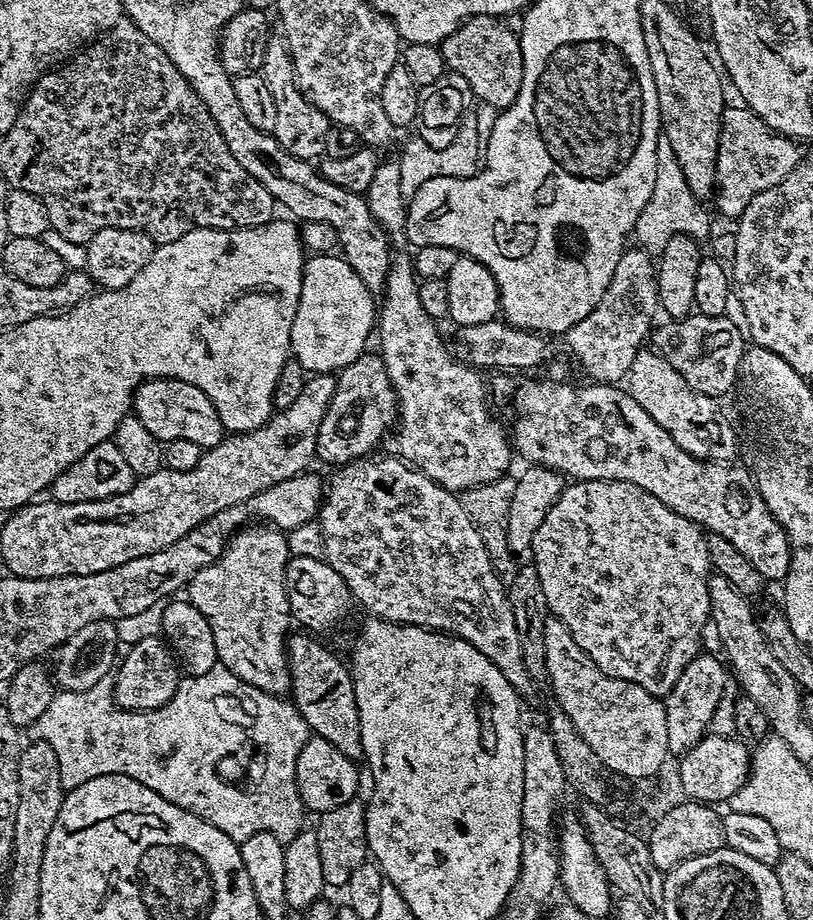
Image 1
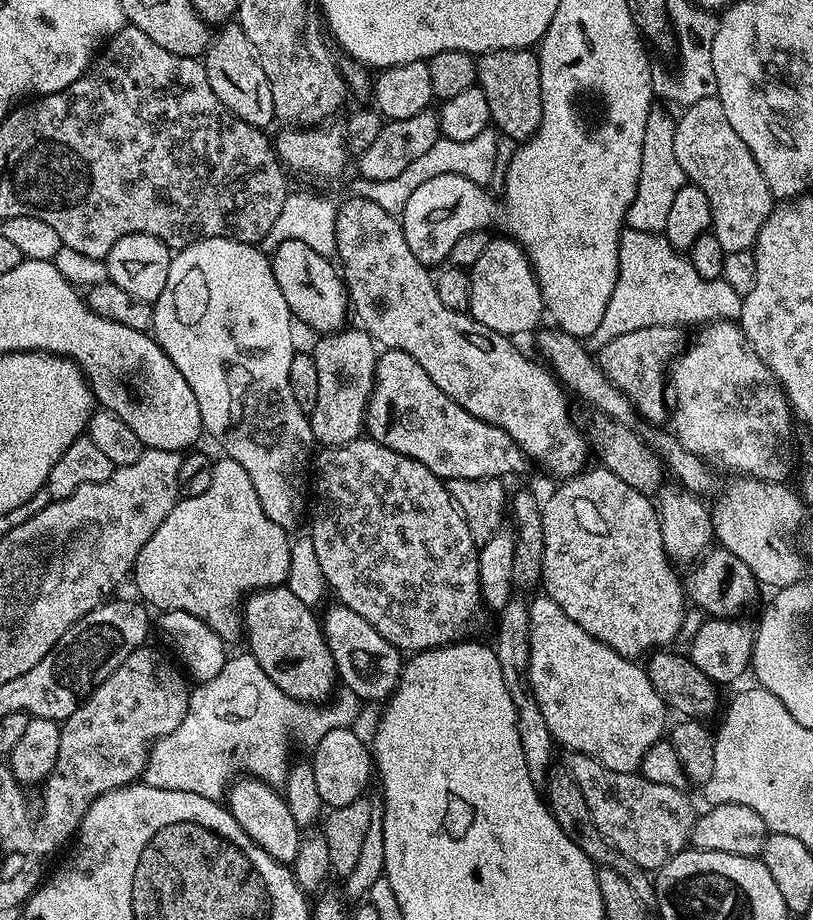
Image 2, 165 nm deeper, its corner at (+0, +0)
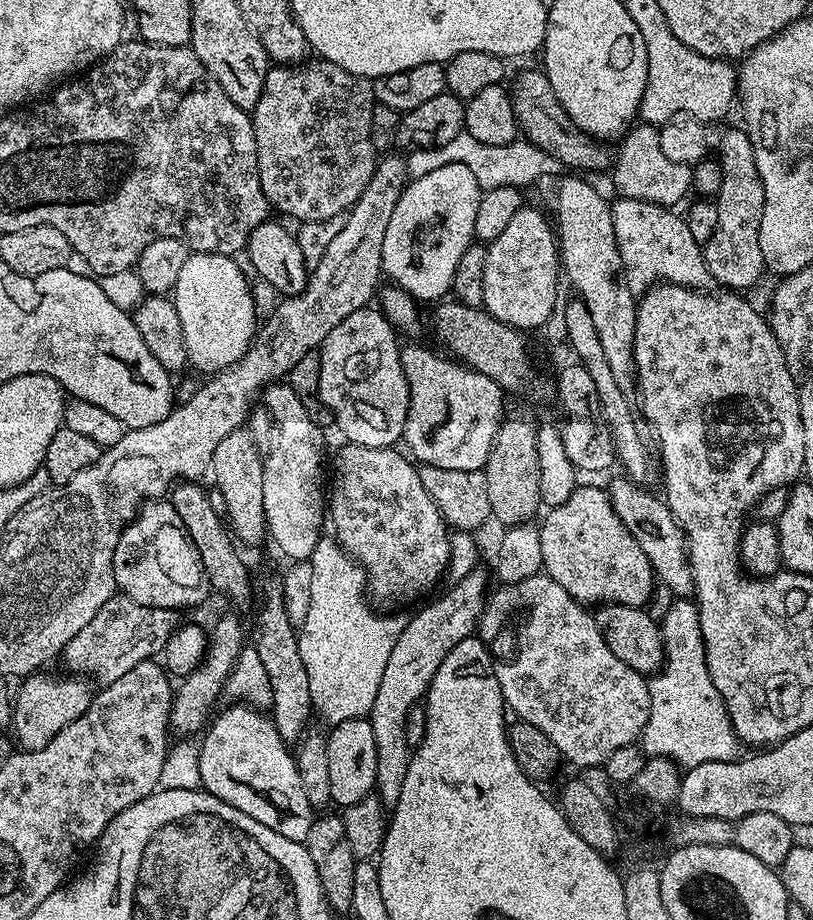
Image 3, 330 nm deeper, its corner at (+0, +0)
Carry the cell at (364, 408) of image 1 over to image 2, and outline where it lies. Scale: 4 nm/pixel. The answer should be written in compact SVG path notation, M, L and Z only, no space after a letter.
M385 348L376 357L376 377L372 383L372 393L368 399L368 413L364 416L367 435L382 446L394 450L403 456L414 458L426 466L434 475L447 482L458 478L508 478L511 472L524 472L530 468L530 461L524 451L506 434L504 430L493 424L474 418L462 406L454 403L449 396L442 394L438 386L434 386L430 374L410 358L402 350Z

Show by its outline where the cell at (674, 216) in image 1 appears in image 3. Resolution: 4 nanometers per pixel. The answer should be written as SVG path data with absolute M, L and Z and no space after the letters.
M643 122L635 123L621 139L622 146L618 148L615 164L610 176L616 188L616 194L621 198L634 198L649 201L665 207L675 207L686 194L689 195L692 186L692 170L689 164L672 162L663 153L659 127Z

